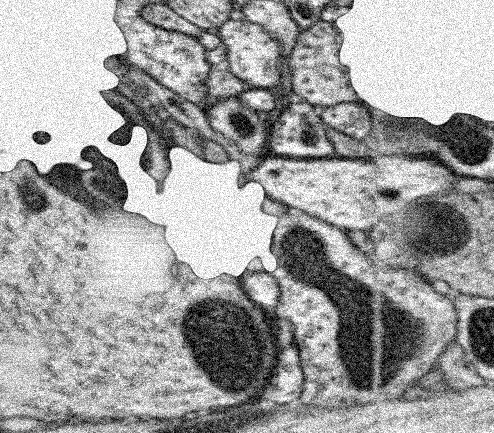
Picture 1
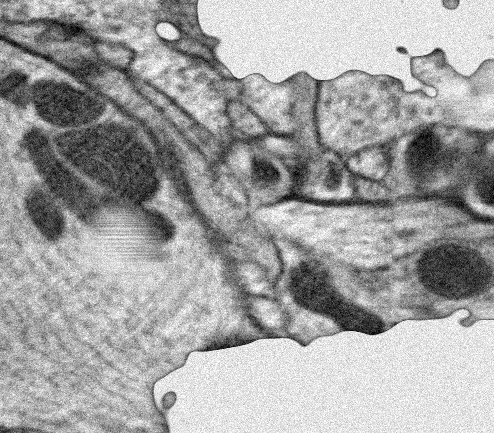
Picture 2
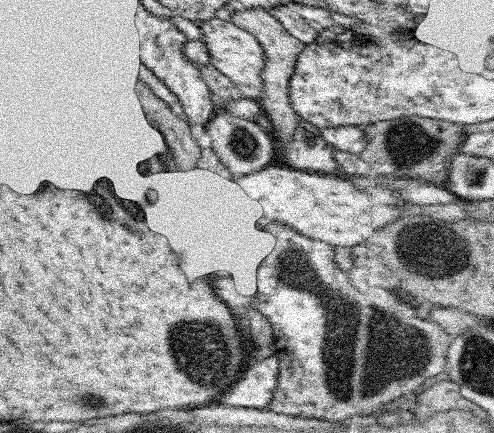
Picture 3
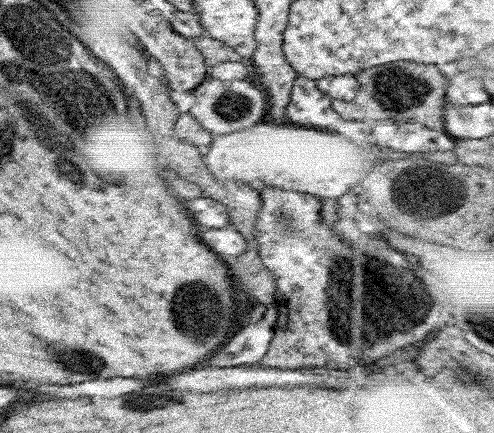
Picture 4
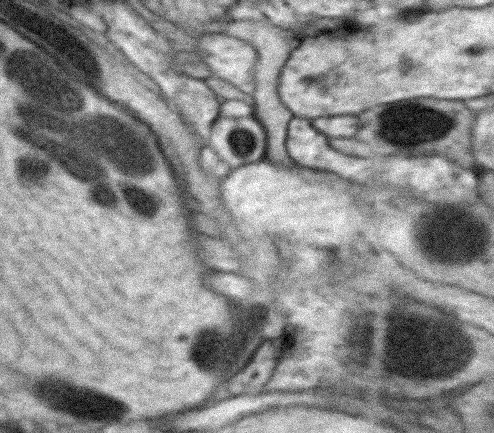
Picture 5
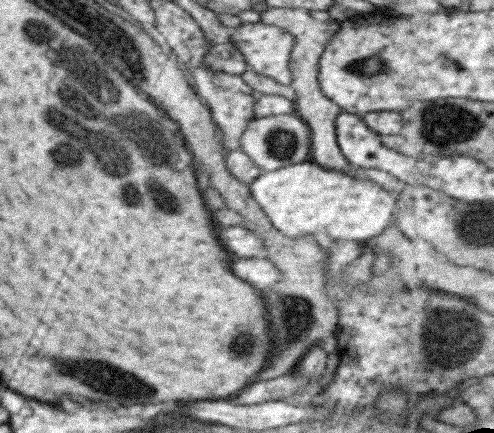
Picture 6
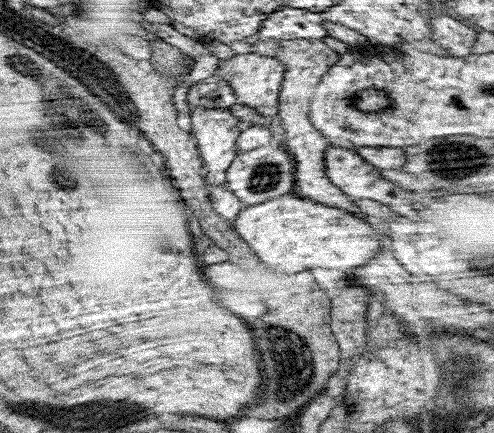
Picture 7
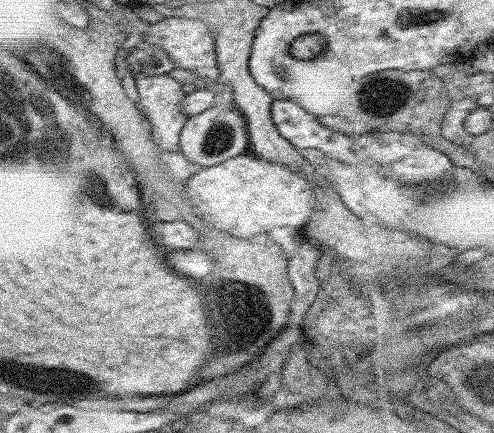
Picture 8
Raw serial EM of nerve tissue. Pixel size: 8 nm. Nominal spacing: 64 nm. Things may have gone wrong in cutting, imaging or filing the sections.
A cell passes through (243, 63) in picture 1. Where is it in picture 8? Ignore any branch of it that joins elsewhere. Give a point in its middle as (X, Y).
(188, 43)

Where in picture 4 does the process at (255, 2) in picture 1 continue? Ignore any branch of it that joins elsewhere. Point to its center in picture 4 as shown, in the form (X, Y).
(274, 0)

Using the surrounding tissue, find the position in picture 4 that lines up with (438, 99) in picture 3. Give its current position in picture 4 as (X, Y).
(416, 40)

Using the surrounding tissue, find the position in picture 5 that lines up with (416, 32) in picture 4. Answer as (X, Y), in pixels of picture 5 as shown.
(436, 69)

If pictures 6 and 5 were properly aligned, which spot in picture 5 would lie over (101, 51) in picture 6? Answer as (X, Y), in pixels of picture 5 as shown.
(54, 59)

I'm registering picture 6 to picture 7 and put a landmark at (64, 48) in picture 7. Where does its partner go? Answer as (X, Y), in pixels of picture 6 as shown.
(79, 12)

